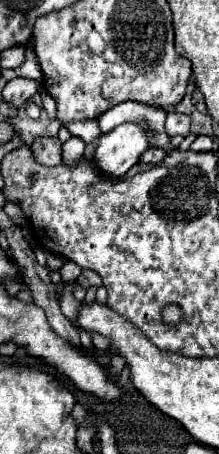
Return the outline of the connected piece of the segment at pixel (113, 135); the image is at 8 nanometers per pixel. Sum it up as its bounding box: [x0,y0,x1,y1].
[94,123,148,179]

